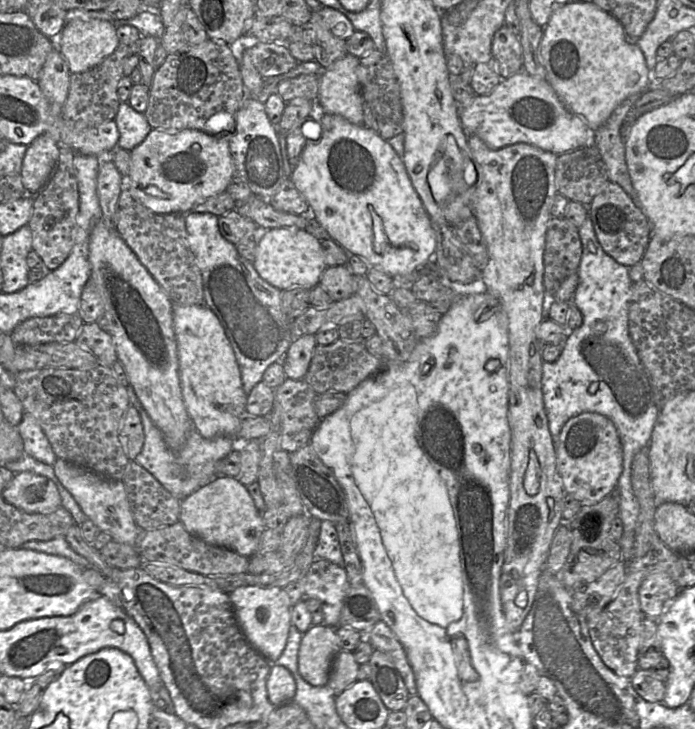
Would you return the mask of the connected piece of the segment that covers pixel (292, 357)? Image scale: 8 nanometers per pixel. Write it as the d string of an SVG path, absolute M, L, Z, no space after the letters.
M313 334L294 339L283 358L282 364L286 378L300 380L305 377L316 345Z

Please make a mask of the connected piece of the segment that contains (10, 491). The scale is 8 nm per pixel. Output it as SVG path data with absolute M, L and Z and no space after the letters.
M34 472L14 474L3 490L3 498L28 513L50 514L62 506L56 484Z

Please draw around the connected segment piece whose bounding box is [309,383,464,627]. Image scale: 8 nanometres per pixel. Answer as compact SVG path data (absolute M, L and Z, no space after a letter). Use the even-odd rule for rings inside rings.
M407 383L393 389L384 398L382 398L381 396L381 394L377 393L371 395L365 403L361 404L361 407L360 405L350 405L350 403L344 402L344 404L339 409L320 420L318 426L311 436L309 444L312 446L316 455L323 462L323 464L333 472L334 477L343 489L348 506L349 522L353 530L361 563L362 552L369 552L369 554L371 552L372 557L389 556L393 564L397 579L402 587L403 593L414 610L422 618L428 620L429 622L446 627L449 624L461 619L463 615L464 604L464 588L460 556L461 548L457 524L450 503L448 490L445 482L442 480L436 469L425 456L417 442L416 426L418 420L418 402L414 386L410 383ZM379 536L382 536L389 555L384 555L384 553L387 552L384 552L382 545L379 544L376 538Z

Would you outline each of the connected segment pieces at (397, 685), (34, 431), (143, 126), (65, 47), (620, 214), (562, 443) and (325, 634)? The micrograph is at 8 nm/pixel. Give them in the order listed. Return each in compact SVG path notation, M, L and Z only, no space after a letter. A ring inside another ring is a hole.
M374 649L368 663L371 666L370 680L385 706L390 712L403 710L410 694L393 661L383 651Z
M24 412L17 428L23 439L25 454L53 466L57 456L44 430L34 416Z
M128 102L120 103L114 121L119 131L117 146L129 152L141 144L152 130L145 115L135 111Z
M73 19L66 22L56 39L56 47L67 61L70 74L97 66L119 44L113 21L101 19Z
M607 182L588 206L588 213L606 254L628 268L641 262L651 238L651 224L639 205L618 184Z
M583 412L571 417L563 426L556 443L557 469L565 494L571 494L583 504L593 504L615 494L619 477L623 470L623 449L615 425L607 417Z
M324 623L312 625L302 636L298 669L313 686L328 685L332 660L341 650L336 628Z

